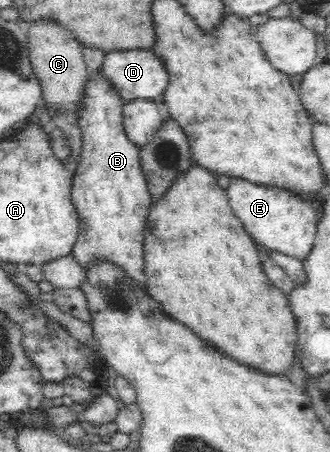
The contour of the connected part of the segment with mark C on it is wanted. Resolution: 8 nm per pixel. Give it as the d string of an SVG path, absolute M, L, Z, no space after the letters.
M50 18L24 20L29 42L29 59L33 72L42 85L42 96L50 109L68 109L76 111L84 86L88 82L86 65L83 59L83 46L74 38L74 34Z

